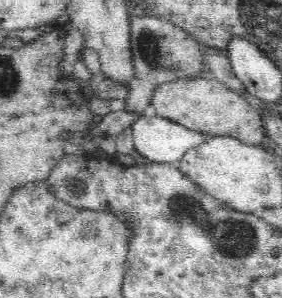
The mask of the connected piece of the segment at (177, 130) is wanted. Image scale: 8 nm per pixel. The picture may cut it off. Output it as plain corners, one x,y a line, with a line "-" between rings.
152,112
137,118
130,128
133,131
134,151
151,163
177,162
187,151
208,138

